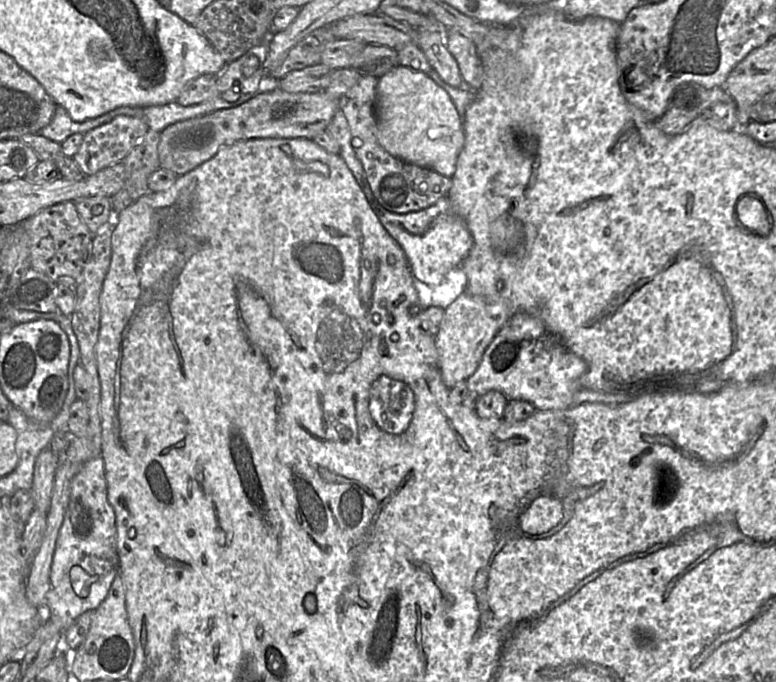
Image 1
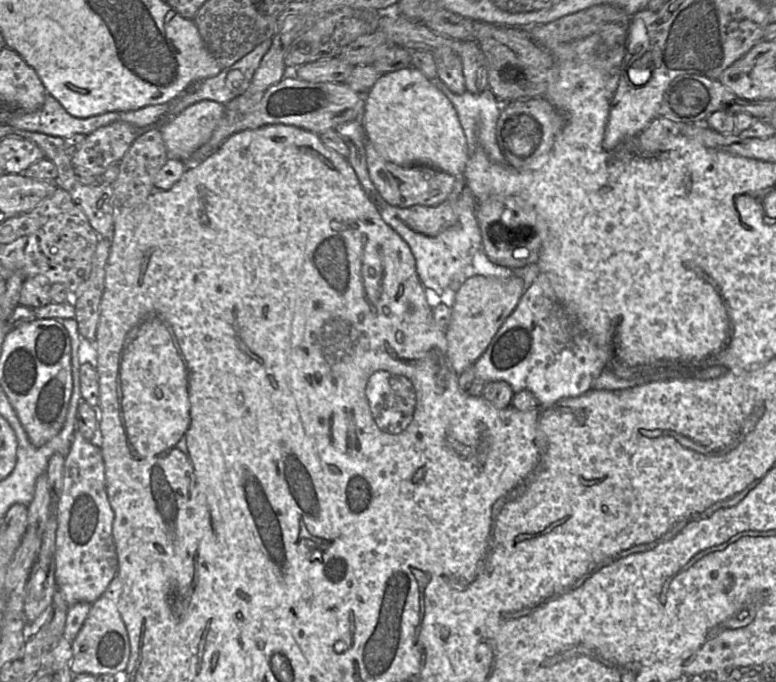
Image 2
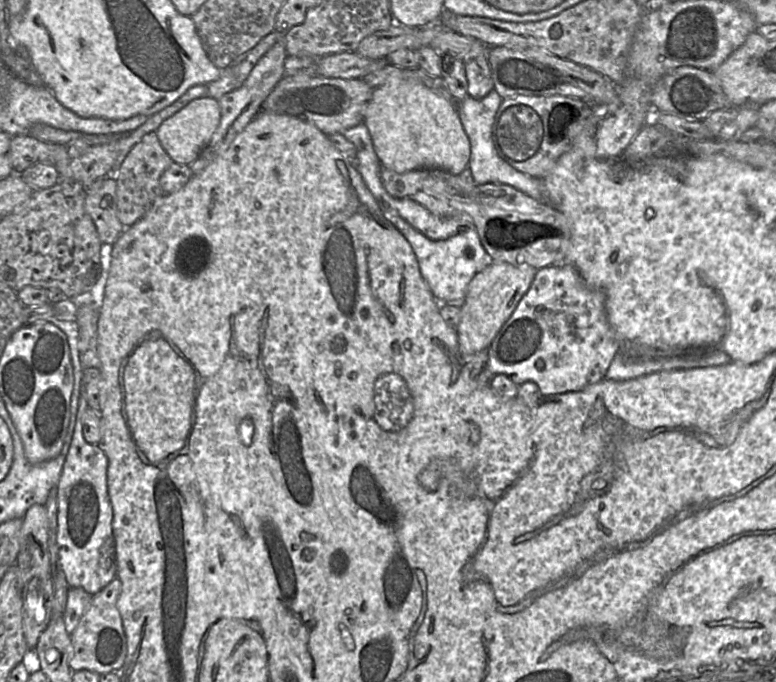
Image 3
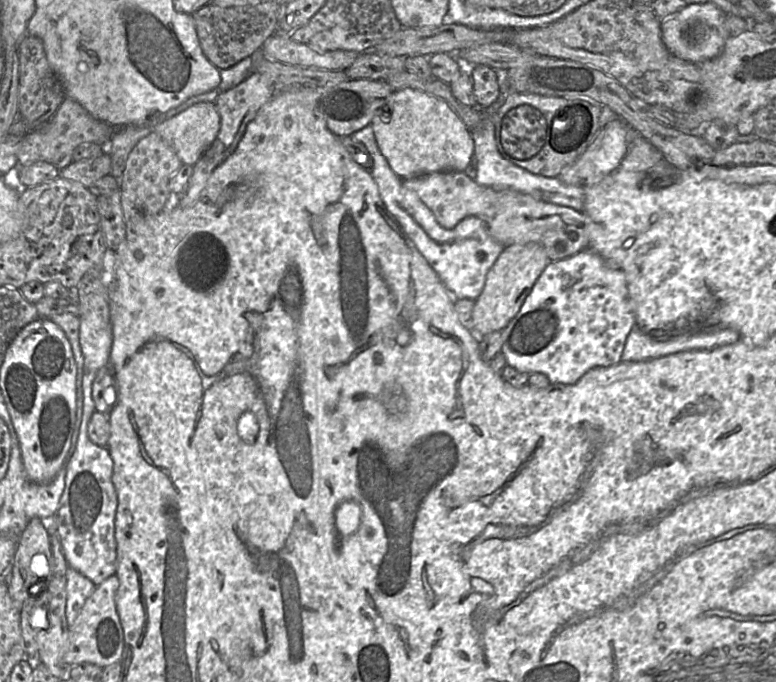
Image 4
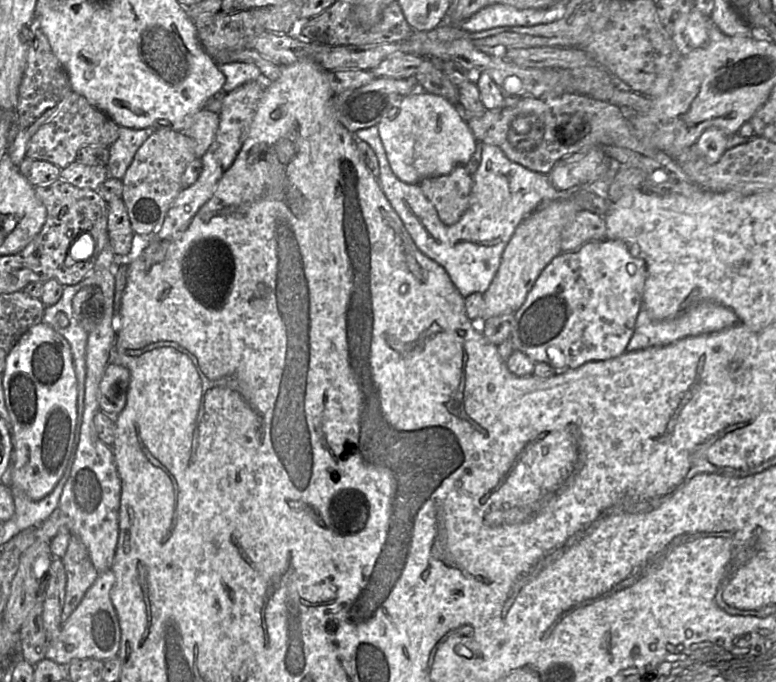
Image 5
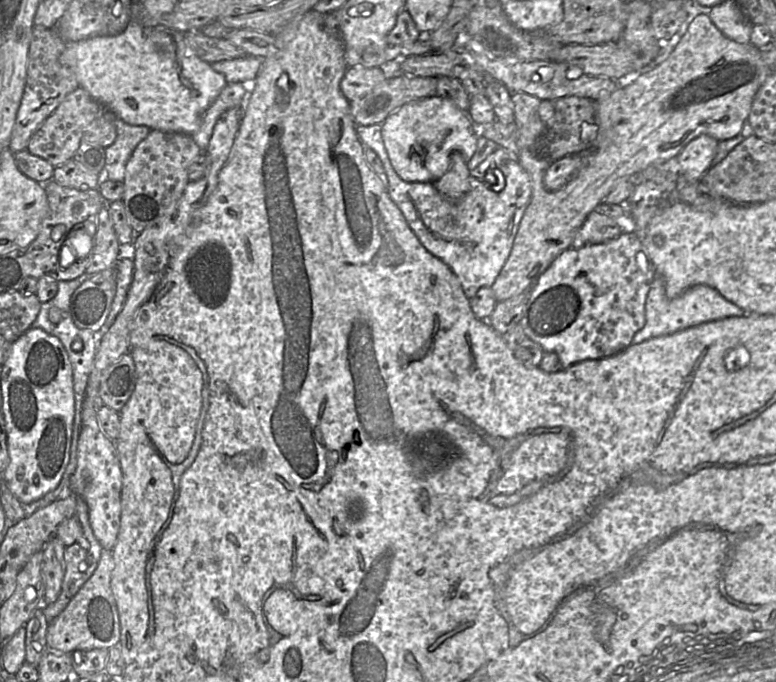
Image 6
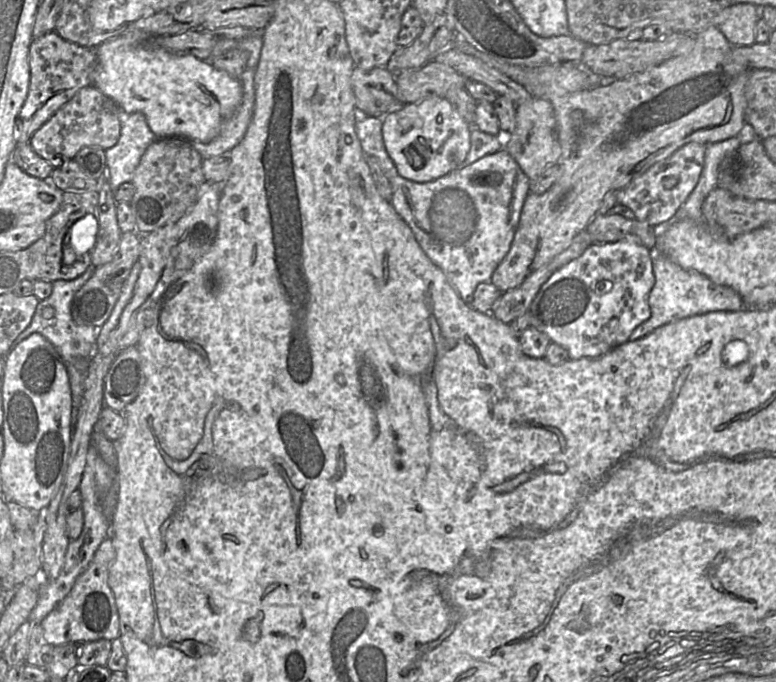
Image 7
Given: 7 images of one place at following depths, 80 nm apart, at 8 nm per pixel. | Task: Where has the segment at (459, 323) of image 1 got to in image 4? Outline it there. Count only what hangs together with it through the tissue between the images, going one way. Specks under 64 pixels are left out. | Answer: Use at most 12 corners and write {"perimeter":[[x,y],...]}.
{"perimeter":[[543,246],[504,248],[475,299],[476,339],[509,324],[550,262]]}

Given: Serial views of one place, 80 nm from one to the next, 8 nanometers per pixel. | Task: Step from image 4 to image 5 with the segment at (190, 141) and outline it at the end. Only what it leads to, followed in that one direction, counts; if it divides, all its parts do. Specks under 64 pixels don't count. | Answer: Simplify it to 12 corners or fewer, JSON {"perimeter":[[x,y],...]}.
{"perimeter":[[201,109],[186,130],[202,158],[213,142],[219,114]]}

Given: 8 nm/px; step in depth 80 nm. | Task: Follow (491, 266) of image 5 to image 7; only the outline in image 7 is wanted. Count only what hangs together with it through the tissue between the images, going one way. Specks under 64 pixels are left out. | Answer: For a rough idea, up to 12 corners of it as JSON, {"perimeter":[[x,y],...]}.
{"perimeter":[[357,119],[390,202],[470,305],[510,250],[530,180],[503,148],[433,181]]}

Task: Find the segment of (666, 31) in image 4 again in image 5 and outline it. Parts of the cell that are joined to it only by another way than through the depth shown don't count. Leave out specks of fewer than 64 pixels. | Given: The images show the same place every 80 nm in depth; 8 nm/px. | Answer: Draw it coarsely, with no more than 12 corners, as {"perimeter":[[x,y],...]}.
{"perimeter":[[694,8],[673,22],[682,55],[707,45],[709,19]]}

